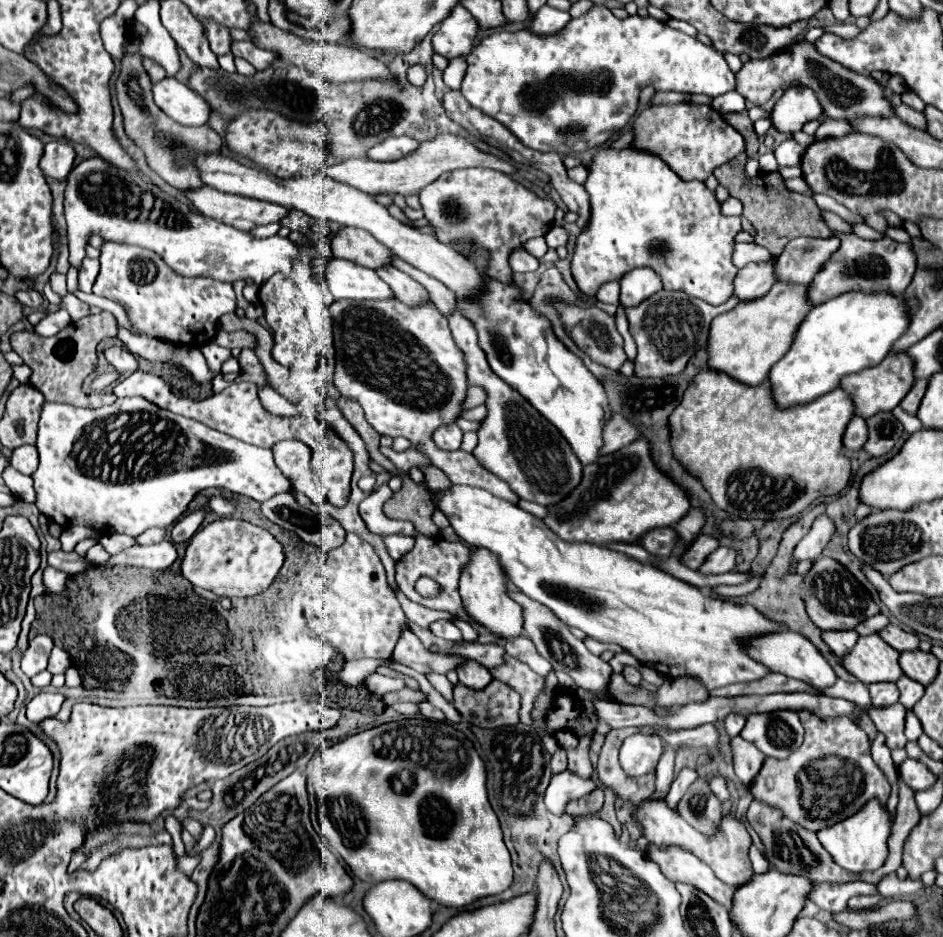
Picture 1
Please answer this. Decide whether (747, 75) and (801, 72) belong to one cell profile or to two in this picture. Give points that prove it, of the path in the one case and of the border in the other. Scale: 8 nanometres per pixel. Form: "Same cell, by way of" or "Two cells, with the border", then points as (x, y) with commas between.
Same cell, by way of (762, 84)

